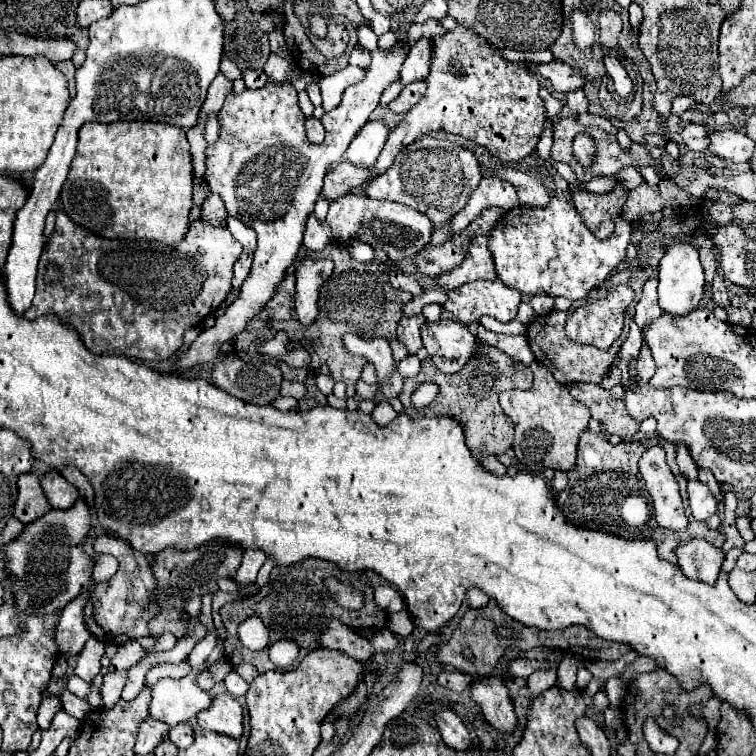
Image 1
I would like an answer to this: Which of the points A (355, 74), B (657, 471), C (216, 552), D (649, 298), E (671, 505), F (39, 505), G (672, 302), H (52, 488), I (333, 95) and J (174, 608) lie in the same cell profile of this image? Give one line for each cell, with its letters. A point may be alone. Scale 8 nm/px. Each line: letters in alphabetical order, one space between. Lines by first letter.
A I
B E
C J
D
F
G
H

